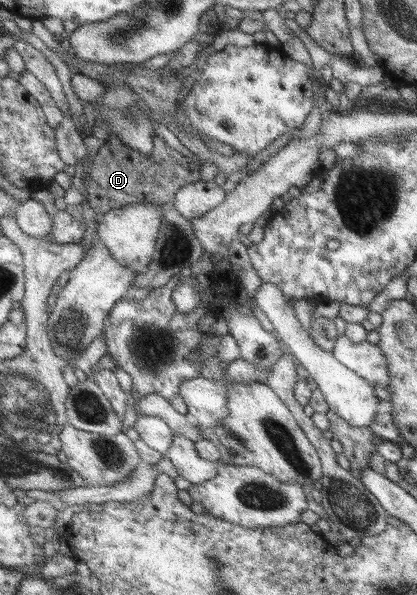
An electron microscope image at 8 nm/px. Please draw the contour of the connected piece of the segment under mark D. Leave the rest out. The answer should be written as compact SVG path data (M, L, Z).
M151 135L151 145L153 150L149 156L141 156L133 148L123 144L117 136L108 137L107 142L99 147L84 182L88 192L87 199L95 213L103 215L112 209L135 203L169 204L179 188L200 180L199 166L171 149L160 137Z

